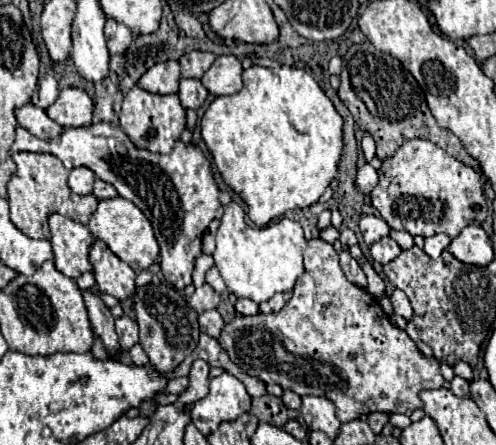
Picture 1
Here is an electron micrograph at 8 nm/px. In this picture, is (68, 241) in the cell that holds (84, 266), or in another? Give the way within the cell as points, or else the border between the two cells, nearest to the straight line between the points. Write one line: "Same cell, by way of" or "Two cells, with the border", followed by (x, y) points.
Same cell, by way of (80, 253)

